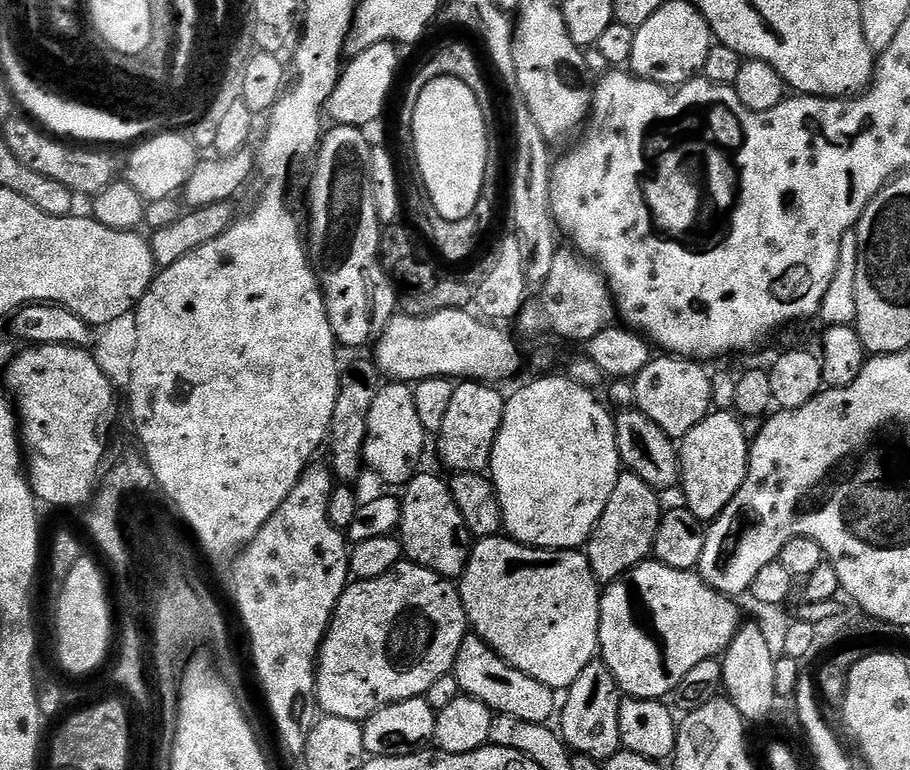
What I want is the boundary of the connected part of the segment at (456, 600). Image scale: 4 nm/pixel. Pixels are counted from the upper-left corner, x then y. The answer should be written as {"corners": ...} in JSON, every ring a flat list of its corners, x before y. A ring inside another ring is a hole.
{"corners":[[401,562,378,578,349,583,336,603,332,623,320,644,316,662,319,711,325,716,363,722,391,704,415,696,427,697,430,686,455,669,458,650,469,632,468,615,462,606,459,587,429,568]]}

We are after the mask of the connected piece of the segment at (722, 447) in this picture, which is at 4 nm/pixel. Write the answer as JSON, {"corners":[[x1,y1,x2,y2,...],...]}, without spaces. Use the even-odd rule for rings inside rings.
{"corners":[[713,410,698,426,678,440,680,478,678,488,684,491,683,507,701,522,715,520,738,494,748,470,750,441,742,430,740,420,731,411]]}

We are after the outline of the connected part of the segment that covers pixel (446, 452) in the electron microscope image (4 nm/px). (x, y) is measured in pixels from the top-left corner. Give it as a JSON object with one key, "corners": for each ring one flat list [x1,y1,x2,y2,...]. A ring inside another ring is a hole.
{"corners":[[460,382,455,385,454,398,450,398,450,406,438,434,437,440,440,441,436,444,440,460,449,468,450,473,484,474,489,471,492,447,502,426,506,403,505,393,500,393,496,388,499,387,488,382]]}

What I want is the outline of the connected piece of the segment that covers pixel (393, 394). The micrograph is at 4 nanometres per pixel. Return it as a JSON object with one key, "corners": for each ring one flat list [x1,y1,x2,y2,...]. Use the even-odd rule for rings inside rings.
{"corners":[[388,382,377,388,374,402,370,405,370,418,366,426,364,463,380,480,403,486,417,475,424,456,426,433,414,407,412,388,404,382]]}

